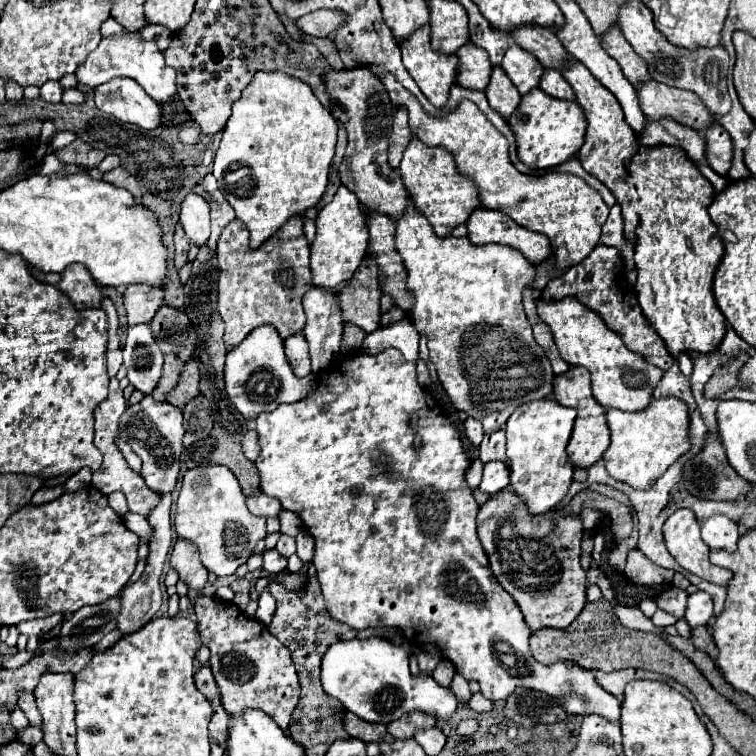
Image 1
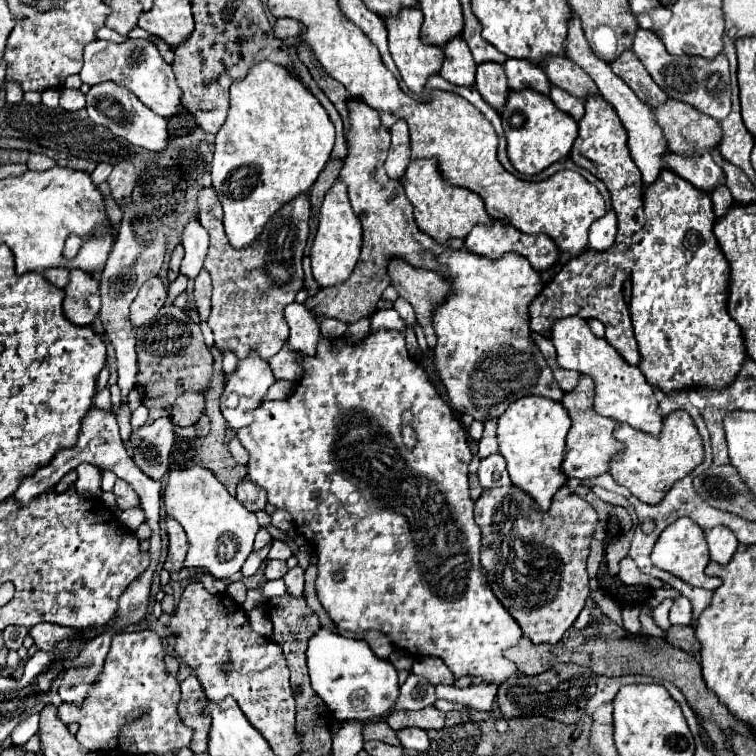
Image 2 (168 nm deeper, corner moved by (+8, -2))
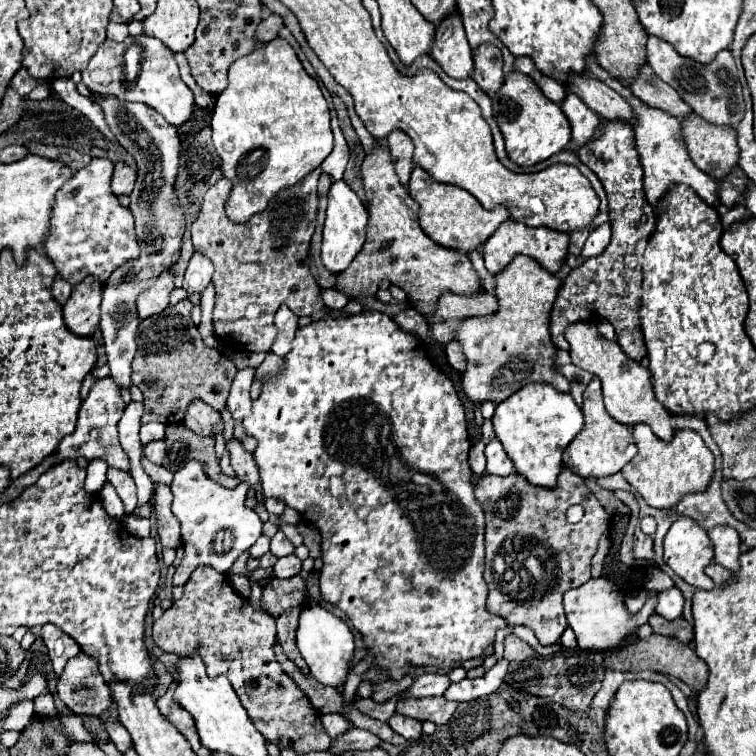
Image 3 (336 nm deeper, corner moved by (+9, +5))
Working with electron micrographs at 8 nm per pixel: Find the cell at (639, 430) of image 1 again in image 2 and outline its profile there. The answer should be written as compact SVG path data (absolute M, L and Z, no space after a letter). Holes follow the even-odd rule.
M673 411L663 419L661 433L655 437L651 433L633 429L625 423L619 423L613 431L615 439L623 443L623 449L613 455L609 461L609 475L623 487L627 487L637 499L645 503L659 503L661 495L675 483L691 473L703 461L703 443L693 425L693 419L687 411Z

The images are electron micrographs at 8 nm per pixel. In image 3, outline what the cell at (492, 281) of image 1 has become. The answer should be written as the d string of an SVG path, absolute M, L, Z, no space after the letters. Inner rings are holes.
M516 256L514 264L496 274L496 298L500 310L486 318L468 318L458 322L456 340L464 348L468 368L462 372L462 388L476 402L502 402L518 388L532 382L548 382L560 392L570 392L570 382L556 370L556 346L548 332L552 304L562 282L546 272L536 260Z

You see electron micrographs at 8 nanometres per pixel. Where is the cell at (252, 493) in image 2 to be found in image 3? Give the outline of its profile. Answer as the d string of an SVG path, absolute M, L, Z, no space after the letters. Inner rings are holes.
M232 438L228 442L228 452L230 452L230 464L236 470L238 478L246 480L252 488L256 488L258 482L260 482L260 476L258 476L258 468L256 468L256 462L254 462L254 456L250 452L246 452L244 446L236 438Z

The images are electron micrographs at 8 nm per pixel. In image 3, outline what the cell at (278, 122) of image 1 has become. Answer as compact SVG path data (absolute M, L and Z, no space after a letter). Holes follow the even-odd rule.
M276 36L274 40L270 40L268 44L264 44L262 48L256 48L254 52L246 54L244 58L238 58L230 70L228 70L228 86L226 90L216 98L216 108L214 108L214 116L212 116L212 140L214 140L214 146L216 146L216 152L218 156L222 158L222 172L224 176L234 184L232 188L232 196L228 198L228 206L226 206L226 212L228 212L228 218L232 222L244 222L248 220L250 216L254 216L256 212L264 210L270 202L270 198L280 190L280 188L288 188L292 184L296 184L298 180L302 180L306 174L310 174L312 170L316 170L324 160L326 156L332 152L332 130L330 130L330 112L328 112L328 102L326 98L322 96L322 90L318 86L318 82L306 74L306 70L302 68L294 48L280 36Z

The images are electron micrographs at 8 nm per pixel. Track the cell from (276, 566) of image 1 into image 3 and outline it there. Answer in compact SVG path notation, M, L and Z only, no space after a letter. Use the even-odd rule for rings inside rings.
M294 554L278 558L278 562L274 566L276 578L292 578L292 576L298 576L300 570L302 570L302 560L296 558Z

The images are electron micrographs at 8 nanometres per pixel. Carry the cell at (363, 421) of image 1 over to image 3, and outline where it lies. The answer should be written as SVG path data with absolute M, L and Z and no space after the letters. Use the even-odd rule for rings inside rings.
M328 310L318 322L310 322L296 330L294 348L284 356L284 368L264 380L260 398L252 404L252 412L242 420L246 432L256 438L258 448L254 460L260 468L260 480L266 498L282 500L292 506L300 516L308 518L322 536L322 560L324 576L320 576L320 592L326 602L338 606L350 620L350 624L362 634L368 654L374 656L372 666L388 674L390 680L400 680L414 666L436 666L446 668L454 662L464 662L482 656L484 648L494 642L496 630L504 628L506 622L488 612L486 598L488 586L482 578L484 570L484 510L474 496L472 470L468 466L468 430L462 400L454 382L440 372L426 356L422 342L416 342L414 334L404 332L396 322L374 310L364 310L360 314L350 314L346 310ZM340 478L340 492L332 492L330 480Z

